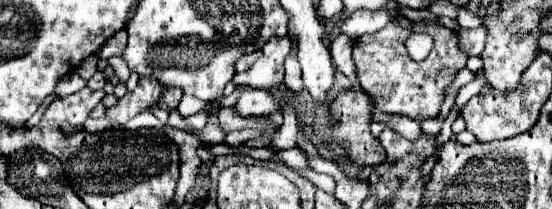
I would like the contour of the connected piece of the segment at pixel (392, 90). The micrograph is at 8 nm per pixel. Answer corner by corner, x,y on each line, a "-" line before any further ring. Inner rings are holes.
387,23
383,29
361,35
353,41
353,61
357,65
357,79
361,91
367,93
373,99
375,107
383,113
401,113
415,121
437,117
441,111
441,103
445,99
445,91
453,83
457,71
465,67
467,55
459,49
459,39
455,31
435,27
435,47
429,55
429,63
415,63
405,49
407,37
407,29
403,29
397,23

